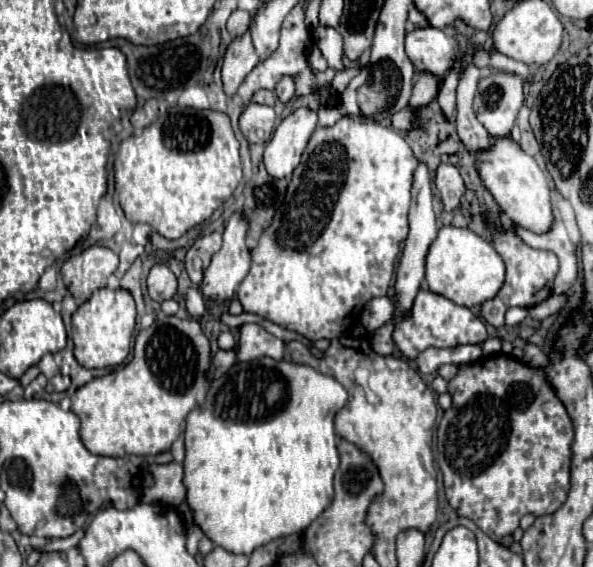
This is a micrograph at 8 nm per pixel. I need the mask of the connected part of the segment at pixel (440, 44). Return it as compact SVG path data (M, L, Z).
M432 26L416 28L406 34L406 54L416 70L430 70L444 78L458 56L458 40Z

